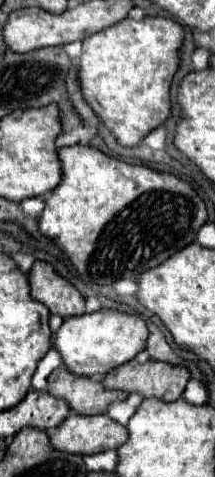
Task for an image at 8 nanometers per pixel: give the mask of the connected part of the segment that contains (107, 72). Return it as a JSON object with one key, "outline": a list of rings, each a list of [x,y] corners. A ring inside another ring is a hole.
{"outline":[[[145,17],[141,21],[123,19],[83,39],[77,83],[85,103],[113,133],[119,145],[137,145],[151,129],[169,117],[169,87],[179,67],[181,41],[183,27],[167,17]]]}

